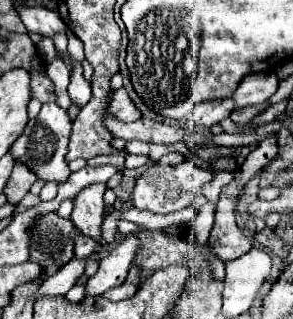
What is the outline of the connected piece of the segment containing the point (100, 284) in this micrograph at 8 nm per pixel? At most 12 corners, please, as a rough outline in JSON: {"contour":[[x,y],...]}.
{"contour":[[119,243],[87,279],[85,295],[101,295],[127,279],[135,247]]}

